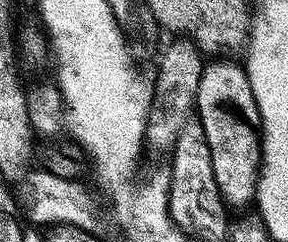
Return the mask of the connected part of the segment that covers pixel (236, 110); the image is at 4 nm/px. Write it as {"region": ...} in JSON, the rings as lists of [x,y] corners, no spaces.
{"region":[[[209,60],[206,66],[200,67],[201,79],[199,80],[197,102],[196,102],[196,113],[200,118],[207,136],[207,144],[211,150],[211,165],[214,168],[215,181],[218,185],[218,190],[221,193],[222,200],[226,207],[233,208],[233,206],[245,206],[254,201],[257,196],[257,180],[261,176],[261,113],[259,108],[255,104],[255,92],[251,92],[251,80],[245,75],[244,65],[238,64],[237,66],[233,63],[233,60]]]}

